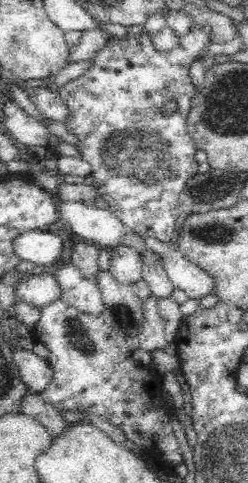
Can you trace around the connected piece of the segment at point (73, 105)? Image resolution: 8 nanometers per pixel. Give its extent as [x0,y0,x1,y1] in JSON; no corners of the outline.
[56,25,210,243]

